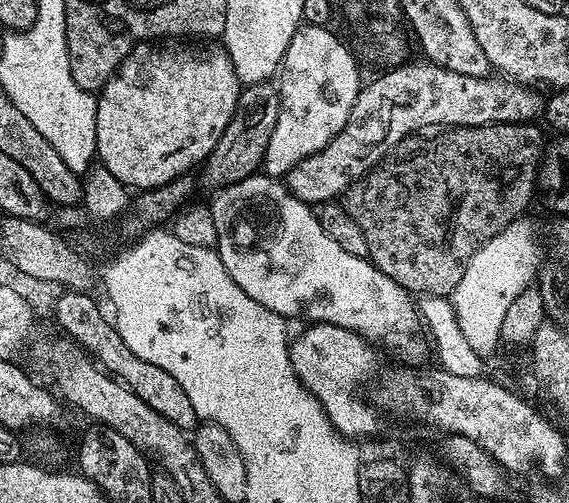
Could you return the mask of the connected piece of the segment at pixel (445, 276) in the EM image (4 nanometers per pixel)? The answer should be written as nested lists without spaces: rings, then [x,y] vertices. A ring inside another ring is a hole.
[[[528,121],[526,123],[493,123],[485,127],[449,127],[438,132],[439,135],[436,139],[423,139],[427,137],[419,137],[414,140],[415,144],[412,145],[411,148],[408,149],[407,155],[403,155],[400,159],[395,159],[396,157],[388,158],[386,161],[379,164],[378,167],[374,167],[372,171],[368,171],[366,175],[363,176],[362,179],[355,180],[354,183],[351,184],[350,187],[347,188],[345,192],[345,208],[348,211],[349,217],[353,219],[360,226],[361,233],[364,234],[365,242],[368,245],[368,253],[366,258],[370,259],[372,263],[375,264],[377,269],[381,269],[381,273],[385,273],[385,277],[389,277],[397,286],[403,288],[404,291],[410,293],[415,297],[447,297],[450,296],[451,292],[457,289],[457,285],[461,281],[461,277],[465,273],[465,269],[467,268],[467,262],[473,258],[476,253],[482,249],[485,244],[487,244],[490,239],[493,237],[497,237],[497,233],[501,233],[505,228],[508,227],[509,224],[516,222],[520,218],[519,215],[523,210],[526,209],[527,206],[531,203],[531,198],[536,198],[537,195],[537,184],[539,182],[539,169],[543,162],[543,156],[545,154],[545,142],[543,143],[543,131],[544,128],[542,126],[534,127],[536,124],[534,122]]]

